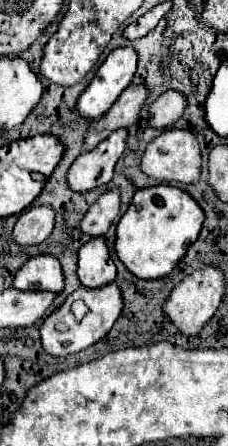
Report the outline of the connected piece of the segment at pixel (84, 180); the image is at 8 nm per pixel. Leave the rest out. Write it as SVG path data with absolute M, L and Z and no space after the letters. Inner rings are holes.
M119 129L101 141L95 149L81 153L67 171L69 189L75 193L85 193L95 187L107 185L113 177L113 167L121 153L125 151L127 131Z

